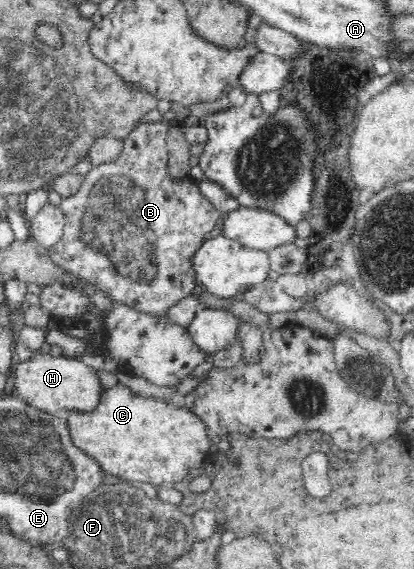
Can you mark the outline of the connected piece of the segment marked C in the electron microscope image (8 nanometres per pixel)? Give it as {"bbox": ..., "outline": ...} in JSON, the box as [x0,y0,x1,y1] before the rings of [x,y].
{"bbox":[67,383,213,487],"outline":[[[119,383],[113,387],[102,388],[95,409],[88,412],[73,410],[67,420],[75,446],[95,458],[105,473],[155,487],[177,483],[189,473],[189,469],[198,467],[207,457],[207,451],[213,449],[207,424],[194,411],[187,409],[185,405],[181,407],[169,405],[162,398],[153,396],[145,398]]]}

